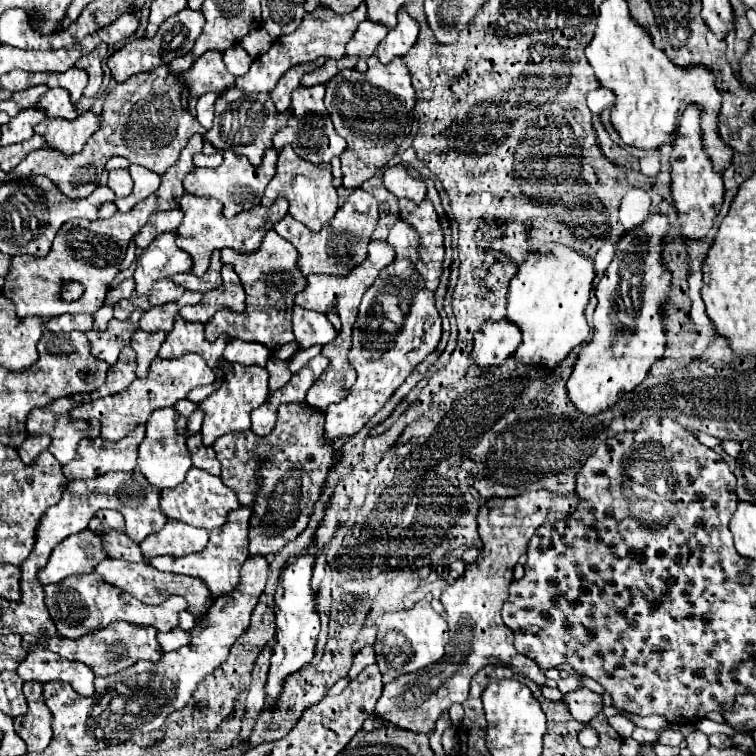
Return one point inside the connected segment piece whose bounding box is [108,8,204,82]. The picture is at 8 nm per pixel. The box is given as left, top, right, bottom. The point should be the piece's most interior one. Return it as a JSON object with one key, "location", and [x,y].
{"location":[177,34]}

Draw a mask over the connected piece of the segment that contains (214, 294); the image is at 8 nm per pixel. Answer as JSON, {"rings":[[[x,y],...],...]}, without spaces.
{"rings":[[[222,266],[222,286],[212,290],[210,296],[206,294],[200,304],[212,306],[212,310],[220,310],[220,308],[242,310],[244,308],[244,290],[232,266]]]}

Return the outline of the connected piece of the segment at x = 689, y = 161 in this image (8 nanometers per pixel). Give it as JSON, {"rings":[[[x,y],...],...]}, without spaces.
{"rings":[[[686,104],[680,124],[676,130],[674,138],[674,148],[670,154],[670,164],[672,164],[672,198],[676,204],[676,210],[680,212],[680,224],[682,232],[680,236],[690,240],[690,238],[704,238],[708,230],[714,224],[716,214],[720,212],[722,206],[722,196],[724,196],[724,178],[720,172],[714,170],[712,160],[704,154],[702,146],[702,130],[700,130],[700,106],[696,104]]]}

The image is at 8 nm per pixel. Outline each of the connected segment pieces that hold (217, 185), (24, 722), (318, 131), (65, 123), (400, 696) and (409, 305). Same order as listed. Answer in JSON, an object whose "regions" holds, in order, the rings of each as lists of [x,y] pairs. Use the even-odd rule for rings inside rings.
{"regions":[[[[272,148],[264,154],[262,164],[258,168],[254,168],[244,156],[238,156],[232,150],[226,150],[224,152],[224,162],[218,168],[194,168],[184,178],[184,188],[186,188],[186,192],[190,192],[194,196],[206,196],[206,198],[218,200],[224,206],[222,216],[230,218],[230,216],[234,216],[242,210],[250,210],[256,204],[260,204],[260,200],[264,196],[264,188],[274,176],[276,160],[278,160],[278,152]],[[248,172],[254,172],[254,174],[248,174]]],[[[26,682],[24,694],[26,694],[26,698],[30,698],[28,712],[14,718],[14,730],[26,742],[28,752],[38,752],[50,744],[52,712],[48,710],[48,706],[44,702],[44,690],[42,690],[40,682]]],[[[298,86],[292,92],[292,118],[288,120],[288,126],[284,130],[280,130],[274,136],[274,148],[282,150],[284,146],[292,146],[296,150],[298,156],[302,156],[304,160],[312,162],[312,164],[328,164],[334,156],[340,156],[346,148],[344,138],[340,138],[332,126],[330,114],[324,108],[324,86]]],[[[86,110],[74,120],[66,118],[44,118],[36,126],[36,134],[46,136],[46,144],[52,148],[58,148],[64,154],[74,154],[80,152],[90,138],[92,132],[100,128],[100,118],[92,112]]],[[[538,490],[512,498],[490,498],[484,506],[480,506],[476,520],[484,546],[476,562],[466,564],[464,574],[448,584],[440,596],[440,602],[446,608],[446,622],[450,624],[452,638],[446,646],[446,654],[440,662],[424,670],[416,670],[384,684],[384,692],[376,704],[376,714],[384,722],[422,734],[434,730],[434,722],[444,710],[448,710],[454,702],[464,702],[468,698],[472,676],[486,664],[506,664],[510,668],[518,668],[520,674],[532,682],[546,684],[548,678],[544,670],[540,670],[532,658],[516,654],[516,648],[512,646],[514,634],[508,626],[504,626],[500,616],[500,598],[508,598],[512,570],[518,558],[526,554],[534,530],[544,522],[555,523],[568,518],[579,502],[574,493],[560,496],[550,490]]],[[[398,220],[386,240],[392,250],[396,252],[396,258],[392,264],[388,264],[384,270],[380,270],[378,280],[366,290],[360,310],[358,310],[358,318],[354,324],[354,332],[352,332],[352,350],[348,354],[350,364],[354,366],[354,370],[358,372],[356,384],[350,388],[348,396],[340,402],[340,404],[332,404],[324,410],[326,416],[326,424],[324,424],[324,440],[326,442],[336,442],[344,436],[352,436],[356,434],[370,416],[374,416],[384,402],[392,396],[392,392],[406,380],[406,376],[414,370],[414,366],[418,362],[422,362],[440,342],[442,336],[442,326],[440,326],[440,314],[434,306],[434,294],[428,292],[424,288],[424,280],[420,278],[420,274],[416,272],[414,264],[416,264],[416,248],[420,244],[416,232],[402,220]]]]}

